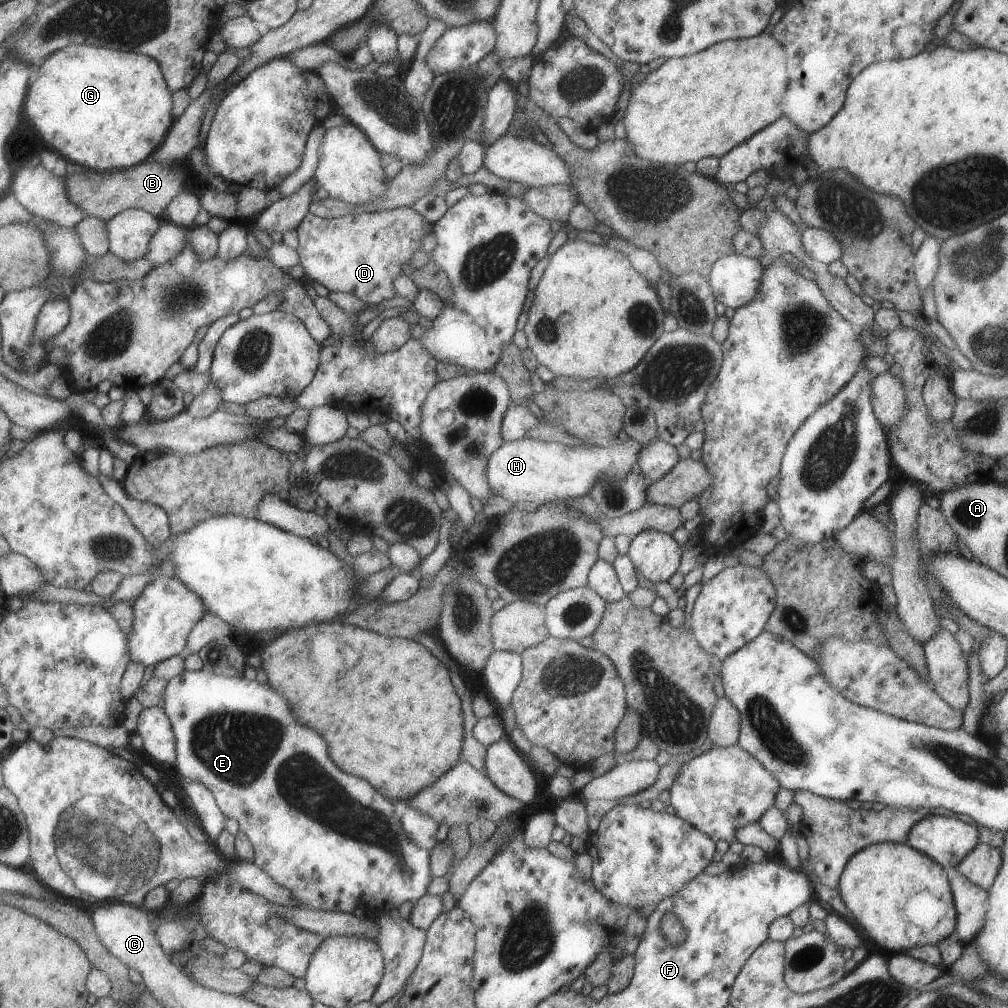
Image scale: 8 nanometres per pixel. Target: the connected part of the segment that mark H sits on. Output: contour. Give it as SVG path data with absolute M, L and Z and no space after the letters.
M629 438L623 443L617 439L604 447L570 447L535 439L507 441L487 457L485 478L493 494L512 503L525 501L538 507L549 501L583 496L595 480L603 475L624 477L627 471L635 467L642 446Z

